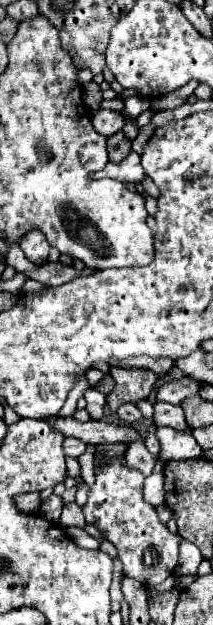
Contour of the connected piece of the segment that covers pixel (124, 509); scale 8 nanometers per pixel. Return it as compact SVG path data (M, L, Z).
M99 455L95 459L95 485L89 489L89 499L83 505L85 521L95 525L117 547L123 575L135 577L147 587L161 583L177 567L181 537L171 533L157 517L155 507L143 499L145 475L141 471L129 469L123 455L111 459Z

